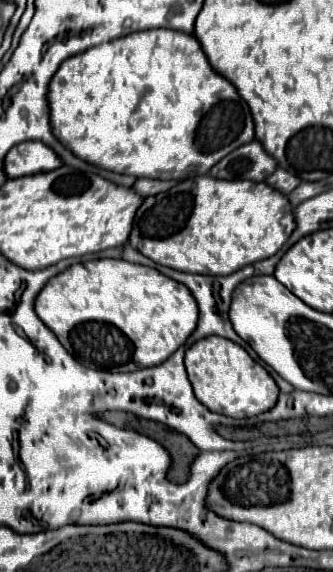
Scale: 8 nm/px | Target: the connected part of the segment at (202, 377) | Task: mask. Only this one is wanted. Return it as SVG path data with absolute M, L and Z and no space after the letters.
M211 335L197 341L185 353L185 367L195 397L213 413L221 413L233 419L243 419L243 413L247 417L255 417L269 411L279 399L279 387L273 377L263 367L259 367L243 347L229 339Z

